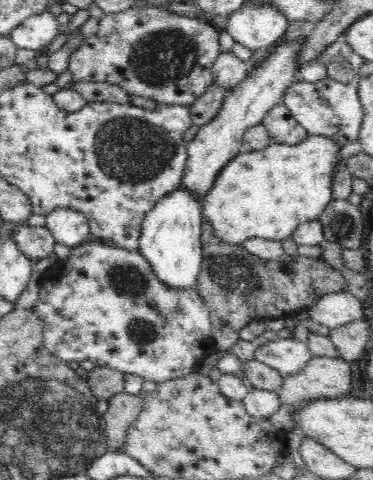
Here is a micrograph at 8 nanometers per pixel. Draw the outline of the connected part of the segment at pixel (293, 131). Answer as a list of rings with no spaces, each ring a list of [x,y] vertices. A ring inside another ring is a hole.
[[[281,102],[263,120],[273,144],[297,146],[309,138],[309,132],[291,116],[291,110]]]

